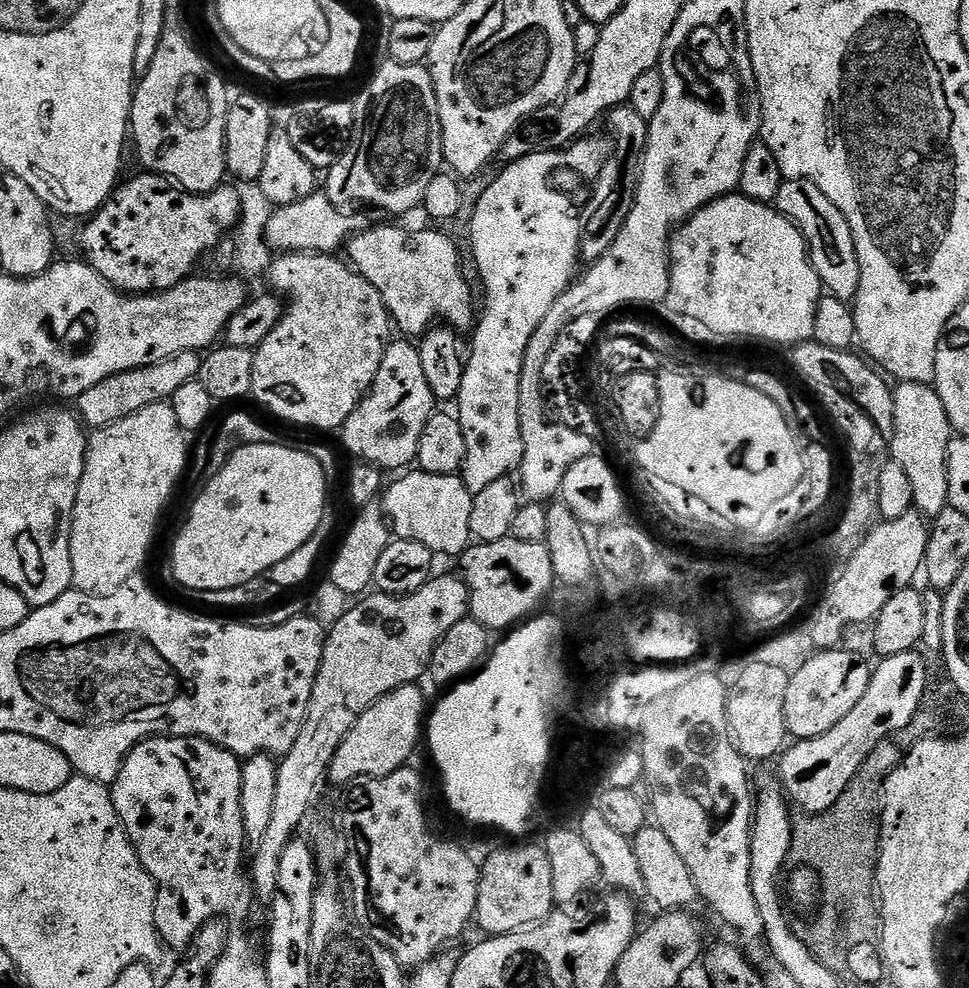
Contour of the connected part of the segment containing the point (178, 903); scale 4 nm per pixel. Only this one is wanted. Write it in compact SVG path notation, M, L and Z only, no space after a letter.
M153 736L151 740L143 740L140 744L134 745L130 755L122 762L122 770L118 774L118 778L110 785L112 801L116 807L116 813L120 815L120 820L124 824L128 841L134 846L142 866L156 884L154 922L157 934L167 947L169 944L172 948L187 949L194 937L204 929L205 924L211 924L224 918L220 916L229 916L232 920L244 920L247 918L252 904L254 905L252 882L246 871L246 852L244 856L246 841L242 826L242 806L240 805L240 766L241 761L231 752L197 736Z

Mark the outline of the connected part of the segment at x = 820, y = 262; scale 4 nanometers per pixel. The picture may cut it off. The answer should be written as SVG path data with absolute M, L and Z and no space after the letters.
M806 179L785 180L774 201L776 211L795 224L804 236L808 257L812 260L821 285L839 300L855 301L860 285L860 263L854 246L854 234L838 206L818 186Z

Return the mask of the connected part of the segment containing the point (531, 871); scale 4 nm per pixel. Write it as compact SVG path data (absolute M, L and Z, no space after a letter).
M512 843L516 844L490 853L485 858L484 864L482 860L479 865L480 885L474 924L488 936L505 936L539 924L547 916L552 915L556 904L550 858L546 854L543 843Z

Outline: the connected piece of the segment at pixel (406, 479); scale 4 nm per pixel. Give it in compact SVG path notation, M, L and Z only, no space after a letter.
M408 470L397 476L400 477L382 492L382 507L391 531L401 540L422 542L422 546L429 548L437 557L459 557L472 540L470 510L473 492L459 475L439 476Z

